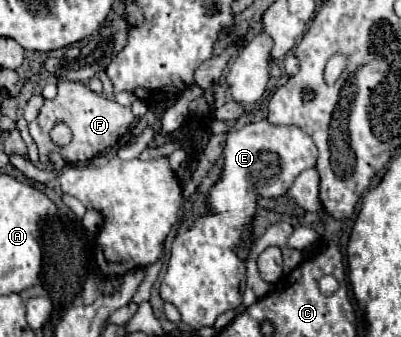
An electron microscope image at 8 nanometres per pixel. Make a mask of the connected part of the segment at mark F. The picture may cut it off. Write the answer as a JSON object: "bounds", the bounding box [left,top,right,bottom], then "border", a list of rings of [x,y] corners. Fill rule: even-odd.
{"bounds":[30,82,134,166],"border":[[[60,82],[58,84],[58,94],[54,100],[48,100],[38,118],[34,122],[30,122],[30,136],[34,138],[38,152],[40,152],[40,162],[42,164],[50,164],[50,154],[56,152],[62,156],[62,160],[66,162],[66,166],[74,166],[74,164],[84,164],[88,160],[92,160],[98,152],[102,152],[104,148],[112,146],[118,142],[120,136],[124,136],[128,132],[128,128],[134,122],[134,114],[128,106],[120,106],[114,100],[108,100],[96,92],[92,92],[88,86],[84,86],[82,82]],[[64,122],[70,126],[74,138],[68,146],[56,146],[50,140],[50,130],[58,124]]]}

